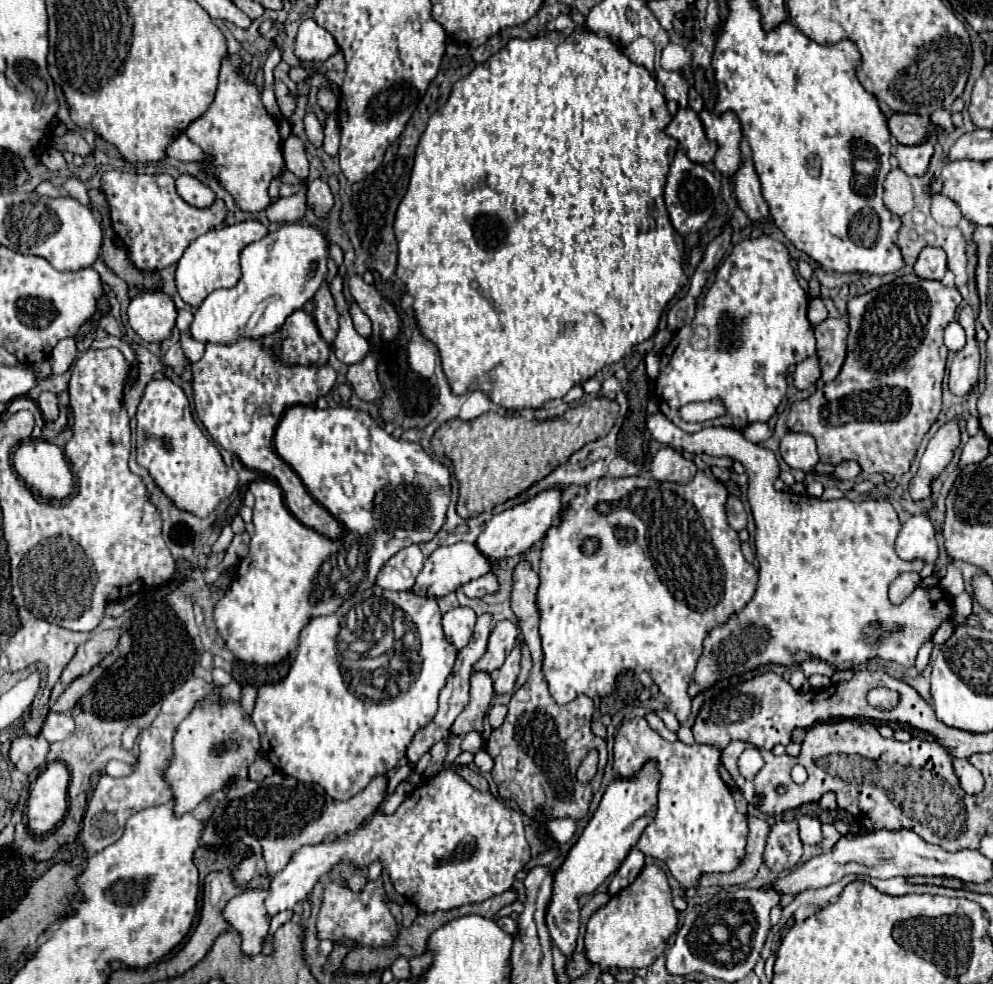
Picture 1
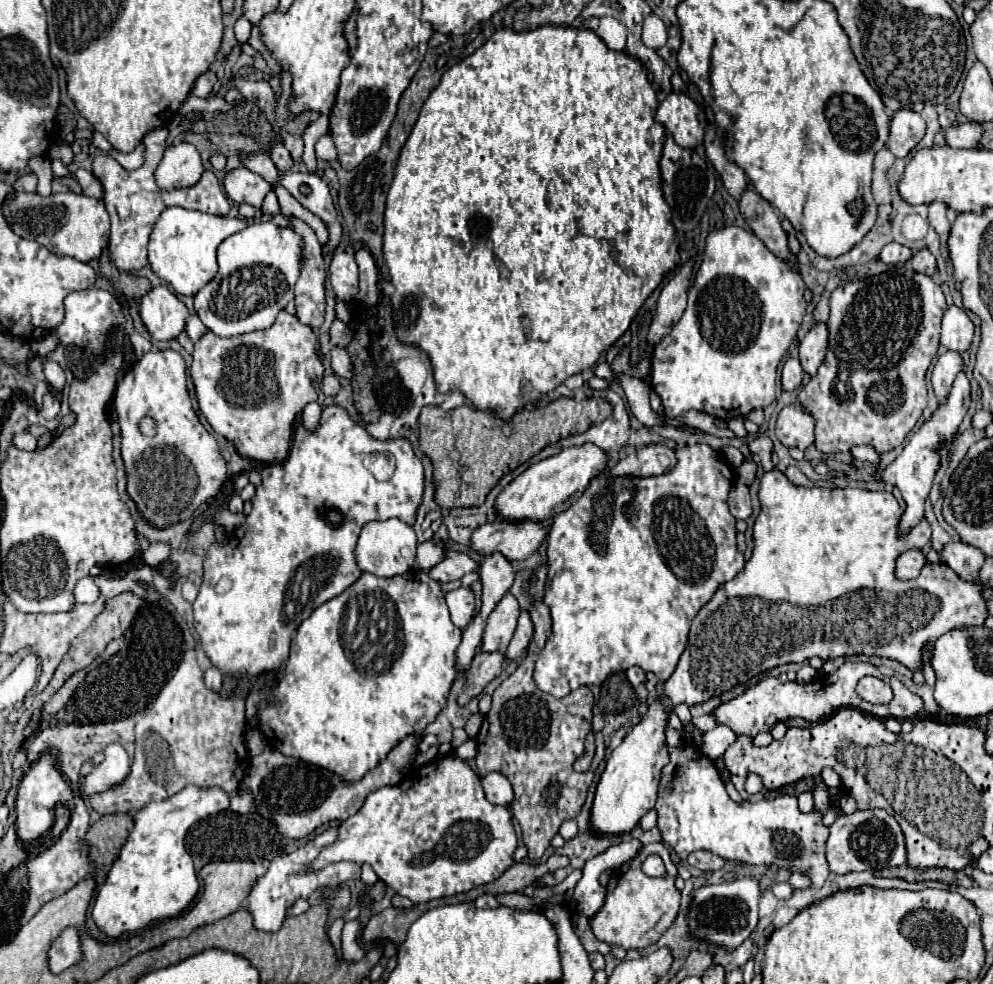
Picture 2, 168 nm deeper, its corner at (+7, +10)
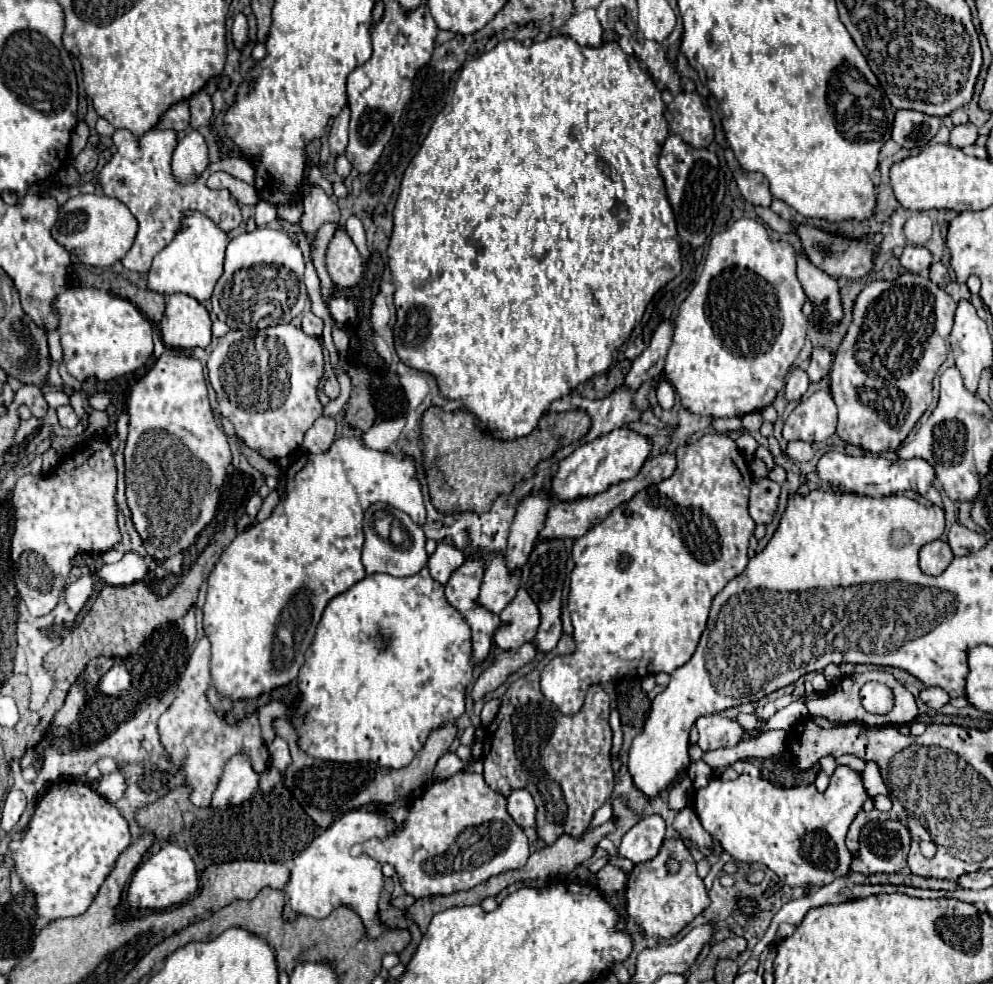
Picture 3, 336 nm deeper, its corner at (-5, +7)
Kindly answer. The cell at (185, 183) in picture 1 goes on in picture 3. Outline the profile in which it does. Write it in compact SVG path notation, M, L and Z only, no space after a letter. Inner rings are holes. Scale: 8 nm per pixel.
M189 131L185 139L179 141L171 169L173 177L177 183L193 183L209 165L209 155L207 155L207 145L205 139L197 131Z

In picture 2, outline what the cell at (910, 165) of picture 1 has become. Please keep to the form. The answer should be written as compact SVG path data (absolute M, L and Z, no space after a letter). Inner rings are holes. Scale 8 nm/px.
M899 110L891 116L889 140L885 146L895 156L905 158L923 136L925 136L925 120L921 118L921 114L913 110Z

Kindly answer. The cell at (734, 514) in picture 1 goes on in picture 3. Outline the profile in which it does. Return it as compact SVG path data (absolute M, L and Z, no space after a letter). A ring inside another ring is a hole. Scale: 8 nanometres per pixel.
M757 479L751 485L751 495L749 495L749 515L753 517L755 523L767 525L773 519L773 513L777 509L779 501L779 491L781 485L769 479Z

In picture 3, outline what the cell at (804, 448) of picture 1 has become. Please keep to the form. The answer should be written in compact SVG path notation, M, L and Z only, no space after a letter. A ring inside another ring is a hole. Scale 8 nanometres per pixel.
M827 389L815 391L809 399L801 401L793 413L787 417L785 425L783 425L783 439L785 441L807 441L811 445L819 445L823 441L827 441L837 427L837 407L831 399L831 393Z

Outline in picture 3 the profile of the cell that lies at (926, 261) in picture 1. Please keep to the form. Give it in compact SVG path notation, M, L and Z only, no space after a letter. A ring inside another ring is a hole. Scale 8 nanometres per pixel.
M935 261L929 269L929 277L933 283L937 283L939 287L945 289L945 285L949 283L949 273L947 273L947 267L941 263L941 261Z

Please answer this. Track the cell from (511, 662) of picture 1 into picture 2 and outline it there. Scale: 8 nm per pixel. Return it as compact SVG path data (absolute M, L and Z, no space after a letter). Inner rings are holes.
M521 610L521 616L519 616L519 624L517 624L517 630L515 630L515 636L509 644L509 648L505 650L505 656L507 660L515 660L515 658L521 658L525 652L527 652L527 646L531 642L531 636L533 636L533 624L531 624L531 616L527 610Z

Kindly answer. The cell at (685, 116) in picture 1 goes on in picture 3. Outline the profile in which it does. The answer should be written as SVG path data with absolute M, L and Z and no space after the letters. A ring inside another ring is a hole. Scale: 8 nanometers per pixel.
M679 93L665 111L667 123L691 147L709 147L713 141L713 121L709 109L697 93Z

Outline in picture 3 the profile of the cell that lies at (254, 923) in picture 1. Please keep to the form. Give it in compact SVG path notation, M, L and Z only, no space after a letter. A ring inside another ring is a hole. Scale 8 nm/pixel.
M355 809L339 817L331 827L327 827L311 845L299 853L291 867L289 883L285 885L287 903L283 907L283 919L291 921L295 915L309 917L327 917L339 905L351 905L353 911L361 917L365 933L369 939L377 939L383 935L383 927L377 915L377 903L383 889L383 873L381 865L367 855L353 857L351 847L357 843L365 843L373 837L387 837L393 829L391 819L383 815L383 811L365 811Z

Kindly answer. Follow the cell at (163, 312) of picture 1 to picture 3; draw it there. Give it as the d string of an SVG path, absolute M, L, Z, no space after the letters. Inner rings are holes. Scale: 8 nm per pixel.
M185 293L169 297L159 327L165 345L173 349L207 347L211 343L211 319L207 309Z

